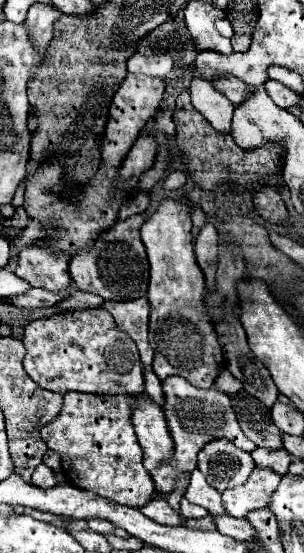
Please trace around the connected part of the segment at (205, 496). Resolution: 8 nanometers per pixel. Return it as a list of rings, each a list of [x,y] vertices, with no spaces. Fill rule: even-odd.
[[[194,470],[190,474],[190,486],[184,494],[192,504],[198,504],[198,506],[204,506],[210,514],[224,514],[224,506],[222,506],[222,500],[220,500],[220,492],[214,490],[206,478],[202,476],[200,470]]]

